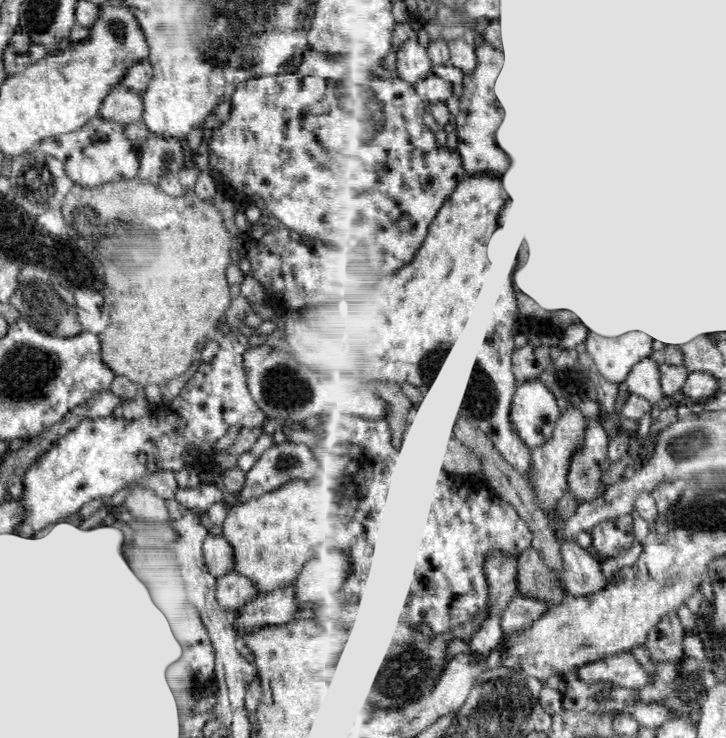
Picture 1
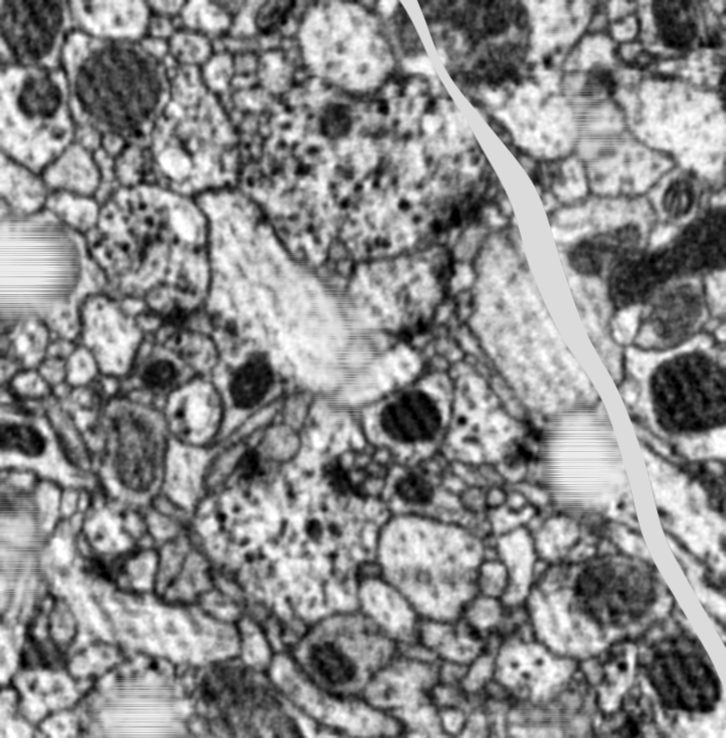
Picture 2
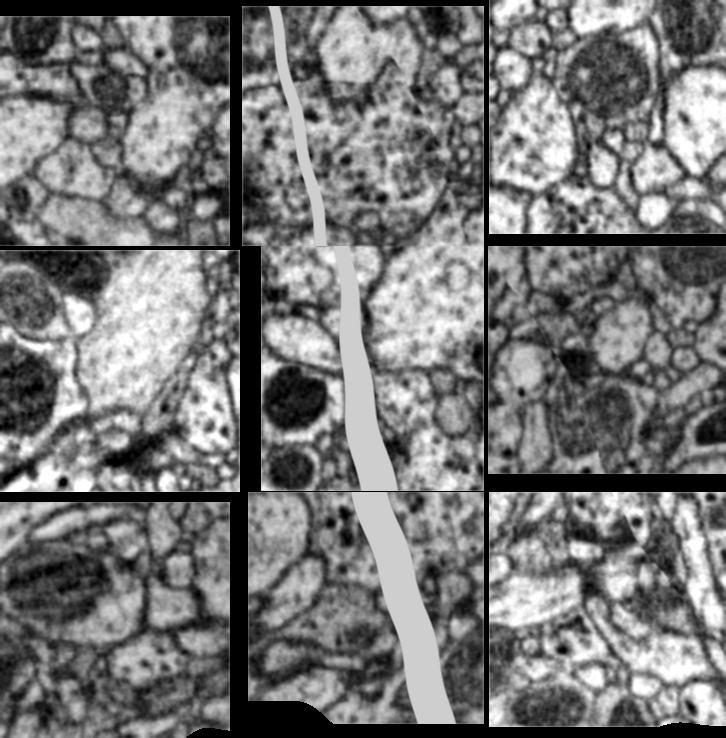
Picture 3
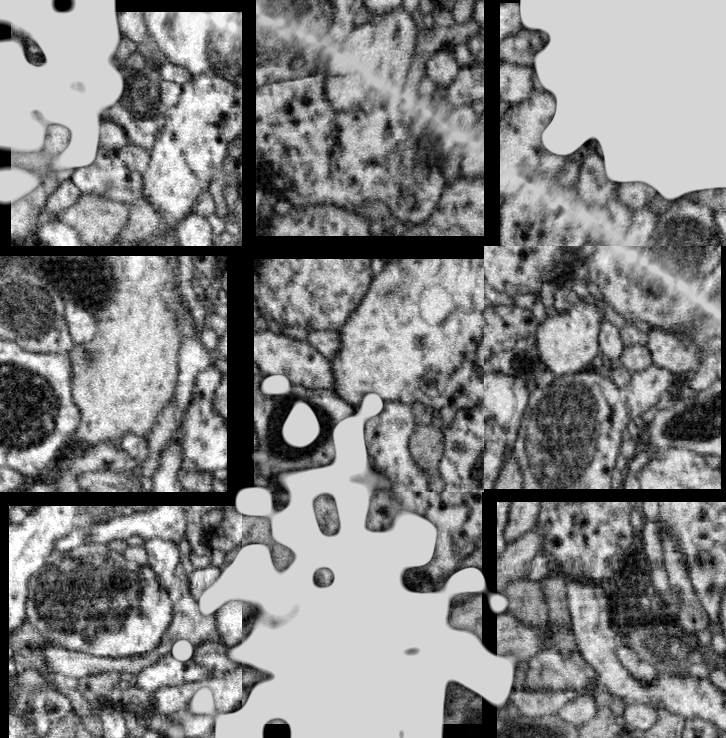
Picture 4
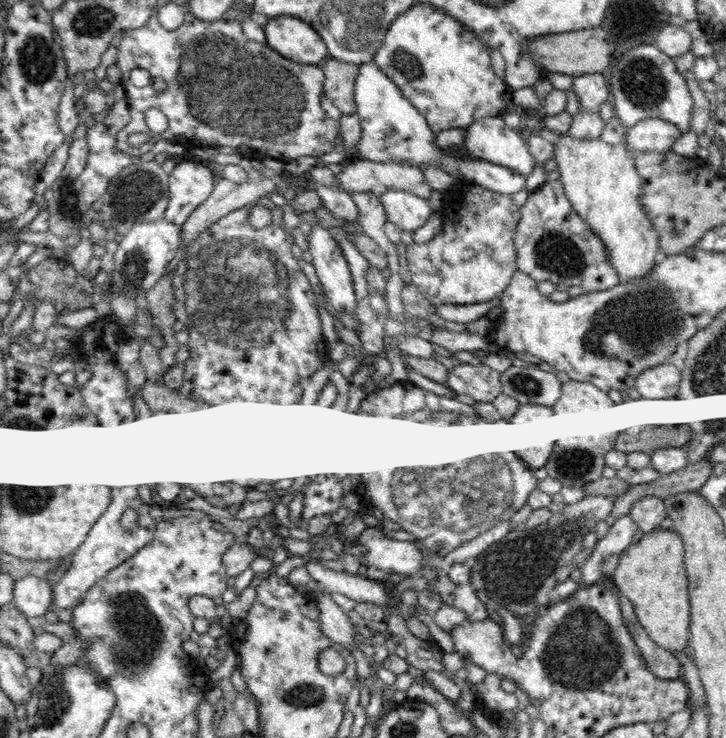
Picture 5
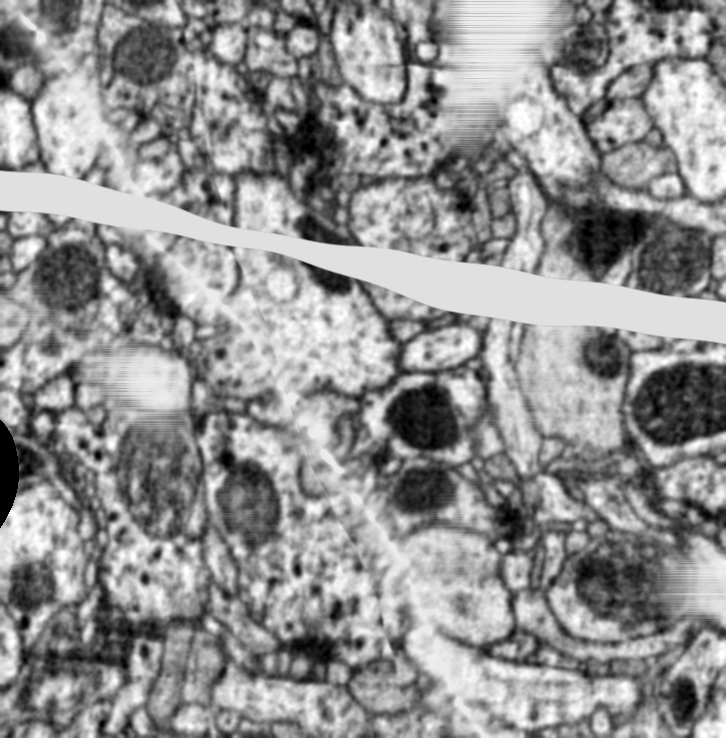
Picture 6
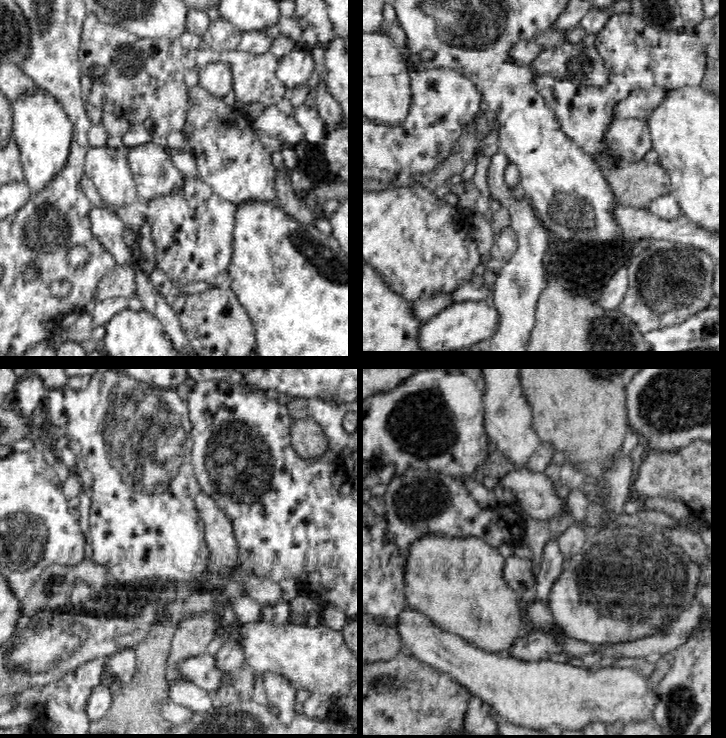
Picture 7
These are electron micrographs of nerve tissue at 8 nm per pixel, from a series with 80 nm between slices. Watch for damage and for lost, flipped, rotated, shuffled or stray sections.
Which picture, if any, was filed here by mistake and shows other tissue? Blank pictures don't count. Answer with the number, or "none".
5

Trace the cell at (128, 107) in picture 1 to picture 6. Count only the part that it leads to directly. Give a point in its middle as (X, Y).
(634, 84)

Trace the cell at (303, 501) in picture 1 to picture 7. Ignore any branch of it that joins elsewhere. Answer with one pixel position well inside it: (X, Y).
(459, 584)

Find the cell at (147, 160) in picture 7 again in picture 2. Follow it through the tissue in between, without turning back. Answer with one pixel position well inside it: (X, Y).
(130, 167)

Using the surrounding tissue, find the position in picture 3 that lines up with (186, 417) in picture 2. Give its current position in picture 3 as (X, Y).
(536, 372)

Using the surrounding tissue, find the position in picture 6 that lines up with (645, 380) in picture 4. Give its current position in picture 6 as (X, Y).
(74, 417)

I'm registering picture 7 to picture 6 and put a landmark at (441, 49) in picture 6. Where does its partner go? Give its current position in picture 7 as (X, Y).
(441, 56)

